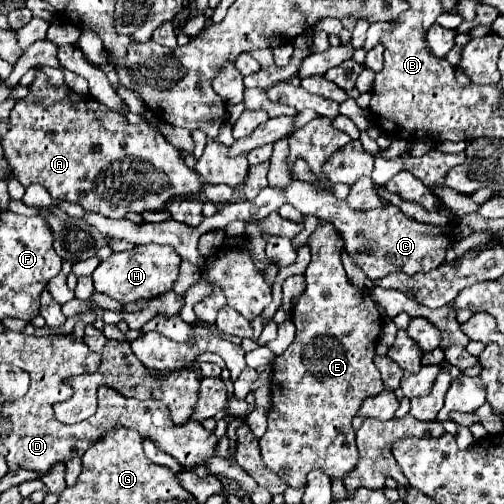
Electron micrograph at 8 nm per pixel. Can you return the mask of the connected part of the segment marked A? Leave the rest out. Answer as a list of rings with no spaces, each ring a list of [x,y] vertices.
[[[43,74],[29,86],[29,96],[19,100],[9,116],[11,128],[3,138],[5,158],[11,162],[13,176],[23,184],[41,184],[53,200],[69,200],[83,206],[87,212],[97,212],[107,218],[123,218],[127,212],[155,212],[175,196],[191,196],[201,192],[201,176],[189,170],[167,138],[145,122],[129,126],[115,110],[107,110],[101,102],[79,96],[67,86],[49,86]]]

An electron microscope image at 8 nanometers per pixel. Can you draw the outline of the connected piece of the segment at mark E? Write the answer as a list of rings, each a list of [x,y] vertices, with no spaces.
[[[319,220],[317,230],[309,236],[309,248],[311,248],[311,262],[305,272],[307,286],[293,308],[293,324],[297,326],[297,336],[293,344],[285,350],[285,354],[275,358],[273,378],[271,378],[269,428],[259,440],[263,462],[275,474],[279,474],[291,488],[303,488],[307,484],[307,474],[311,470],[321,470],[329,478],[341,480],[355,468],[359,452],[355,446],[355,430],[351,428],[351,420],[361,408],[365,398],[375,396],[383,390],[379,370],[373,364],[375,346],[381,334],[383,320],[371,296],[355,288],[345,276],[341,264],[341,252],[343,252],[341,234],[335,230],[335,226],[331,226],[331,222]]]

